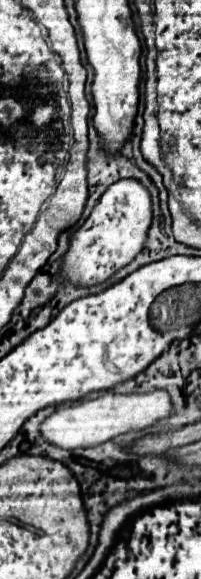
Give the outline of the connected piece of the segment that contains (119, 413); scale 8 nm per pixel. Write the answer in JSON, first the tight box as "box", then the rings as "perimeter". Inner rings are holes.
{"box":[42,389,172,449],"perimeter":[[[156,389],[150,393],[132,393],[132,395],[116,395],[116,393],[102,393],[96,399],[86,399],[78,405],[64,407],[52,413],[42,425],[42,437],[48,439],[52,445],[62,449],[76,449],[76,447],[94,447],[106,443],[118,435],[142,431],[152,427],[158,421],[164,421],[172,415],[172,399],[168,391]]]}

